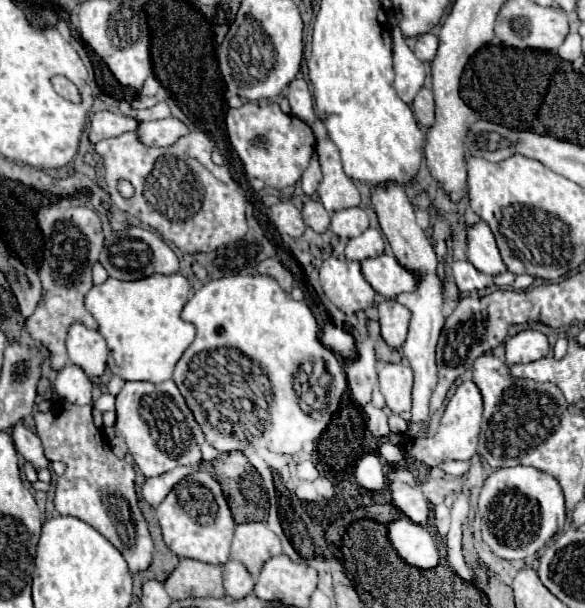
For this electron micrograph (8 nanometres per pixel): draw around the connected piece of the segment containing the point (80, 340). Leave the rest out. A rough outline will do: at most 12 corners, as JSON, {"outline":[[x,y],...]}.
{"outline":[[72,323],[68,357],[88,377],[106,367],[106,341],[84,323]]}

